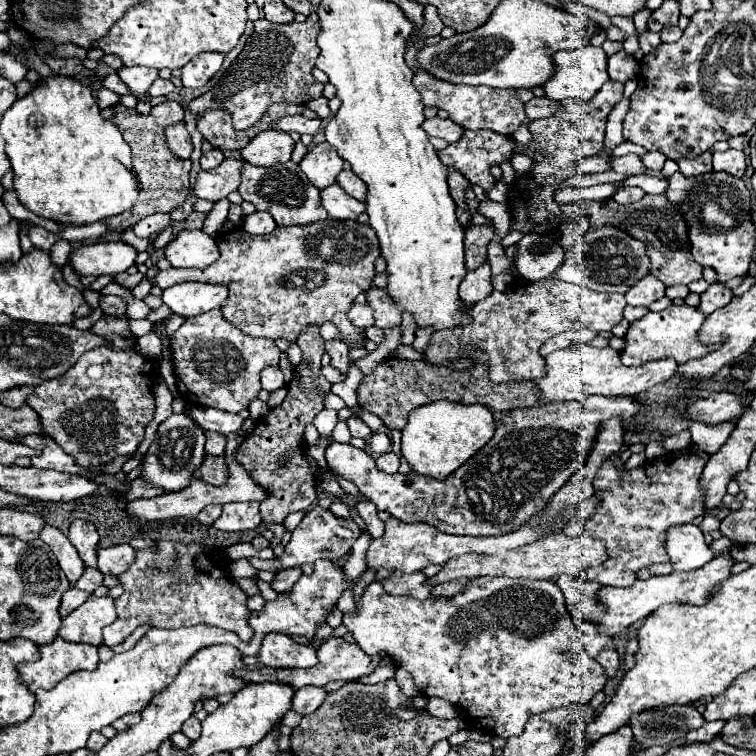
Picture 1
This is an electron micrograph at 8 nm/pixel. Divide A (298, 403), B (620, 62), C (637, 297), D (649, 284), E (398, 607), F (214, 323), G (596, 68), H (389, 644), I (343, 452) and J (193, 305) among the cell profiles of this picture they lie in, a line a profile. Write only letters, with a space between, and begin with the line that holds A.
A
B
C D
E H
F
G
I
J

